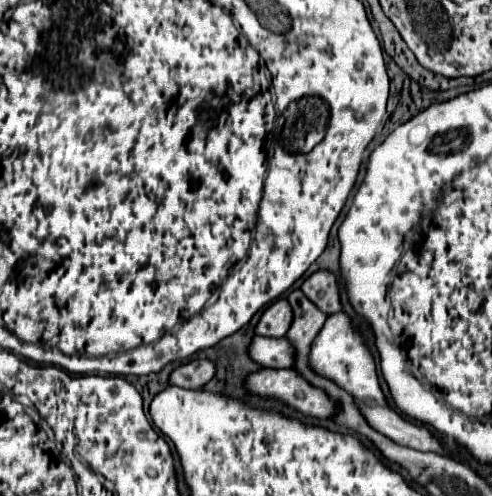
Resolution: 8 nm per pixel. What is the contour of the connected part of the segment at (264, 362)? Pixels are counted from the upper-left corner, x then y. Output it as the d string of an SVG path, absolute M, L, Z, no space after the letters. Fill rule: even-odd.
M258 335L252 339L248 347L248 355L260 367L272 367L272 369L292 367L292 357L294 357L288 339L284 337L272 339L272 337L258 337Z

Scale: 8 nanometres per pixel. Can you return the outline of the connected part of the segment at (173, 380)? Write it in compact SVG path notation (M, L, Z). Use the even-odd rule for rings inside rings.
M194 359L176 367L170 373L168 383L182 389L200 389L214 377L214 363L208 359Z

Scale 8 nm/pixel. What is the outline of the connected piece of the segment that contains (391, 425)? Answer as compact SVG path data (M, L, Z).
M334 313L326 319L318 337L312 341L308 363L320 377L334 381L340 389L350 393L354 397L354 403L358 405L360 413L368 421L368 425L374 427L384 437L388 437L404 447L412 447L418 451L436 451L440 455L446 455L446 451L440 447L438 439L426 427L416 427L416 425L408 423L392 407L388 407L388 403L382 395L382 389L378 385L374 357L370 355L368 347L364 345L364 339L354 331L350 319L344 313Z

